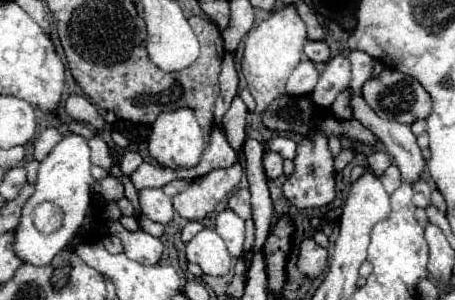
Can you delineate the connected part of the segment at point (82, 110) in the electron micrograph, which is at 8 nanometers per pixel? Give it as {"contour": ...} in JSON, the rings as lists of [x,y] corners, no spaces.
{"contour":[[[78,94],[70,96],[70,98],[66,100],[66,112],[68,112],[68,116],[70,116],[72,120],[88,122],[88,124],[92,124],[94,128],[102,128],[102,126],[104,126],[102,116],[96,112],[96,108],[94,108],[94,106],[88,102],[88,98],[84,98],[84,96],[78,96]]]}

